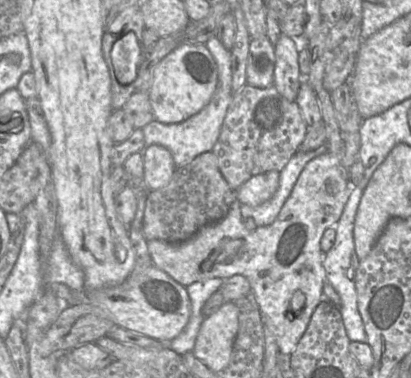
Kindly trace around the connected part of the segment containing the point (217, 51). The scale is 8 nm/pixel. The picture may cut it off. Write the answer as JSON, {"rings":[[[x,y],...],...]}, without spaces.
{"rings":[[[218,37],[210,38],[205,46],[212,54],[218,70],[218,84],[209,103],[200,112],[180,123],[164,124],[153,119],[142,128],[146,146],[157,144],[167,148],[177,167],[189,164],[204,152],[212,151],[233,97],[230,51],[223,46]]]}

